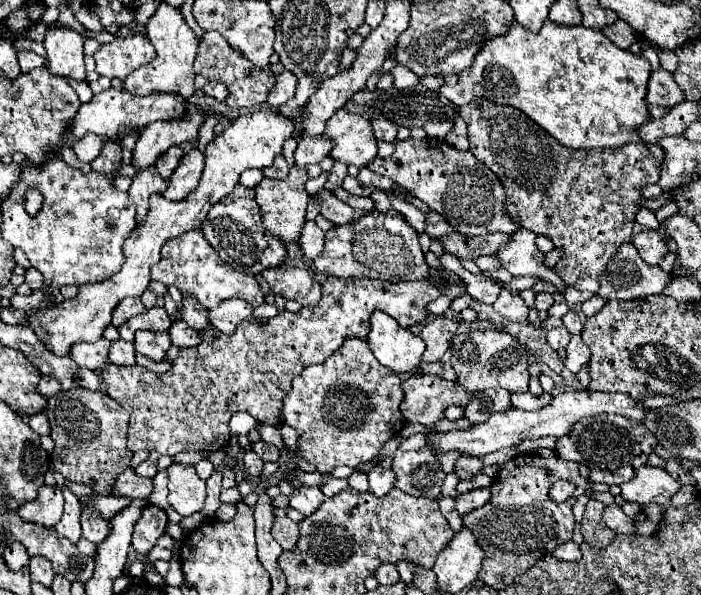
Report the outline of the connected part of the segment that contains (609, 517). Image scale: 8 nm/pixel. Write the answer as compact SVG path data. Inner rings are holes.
M611 504L603 510L603 522L615 532L615 534L633 534L635 532L635 524L629 516L623 514L621 506Z

